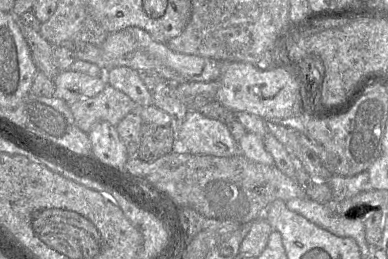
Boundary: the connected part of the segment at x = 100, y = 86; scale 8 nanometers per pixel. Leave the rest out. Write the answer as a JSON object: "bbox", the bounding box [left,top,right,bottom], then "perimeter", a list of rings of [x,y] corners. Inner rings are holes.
{"bbox":[53,70,107,105],"perimeter":[[[73,70],[60,71],[53,81],[54,97],[63,99],[68,105],[98,95],[107,85],[106,74],[93,77]]]}

